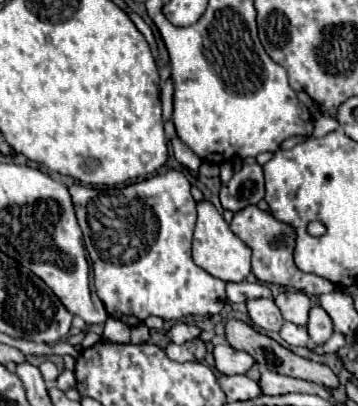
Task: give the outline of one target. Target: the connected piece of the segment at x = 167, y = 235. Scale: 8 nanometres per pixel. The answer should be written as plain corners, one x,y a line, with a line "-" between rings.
167,171
165,175
155,175
149,177
145,181
139,181
135,185
127,185
123,189
95,189
95,187
83,187
83,185
73,185
69,187
69,193
73,197
73,205
75,205
75,213
79,219
79,225
83,229
83,241
85,247
89,251
89,257
93,261
93,273
95,273
95,289
97,295
101,297
101,301
105,303
105,309
111,317
123,321
129,327
141,325
149,315
157,315
165,321
169,319
181,319
187,315
215,315
223,309
225,305
225,283
221,279
215,279
213,275
209,275
207,271
203,271
199,265
195,265
195,261
191,259
191,241
193,241
193,227
195,227
195,219
197,219
197,203
191,197
189,191
189,181
185,179
185,175
181,171

